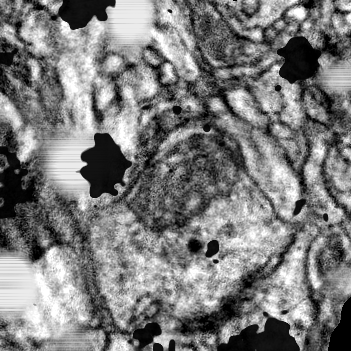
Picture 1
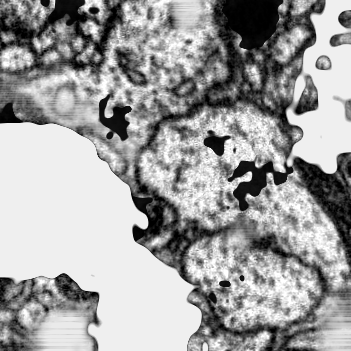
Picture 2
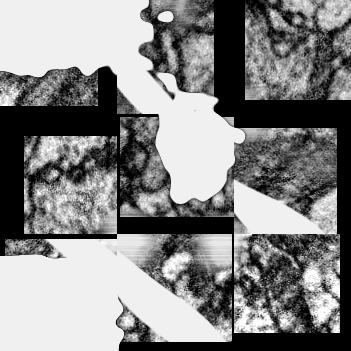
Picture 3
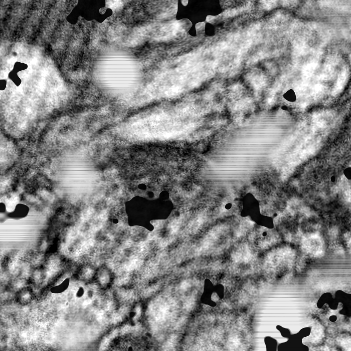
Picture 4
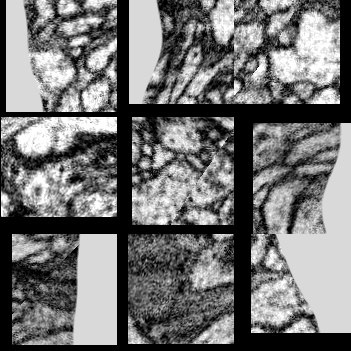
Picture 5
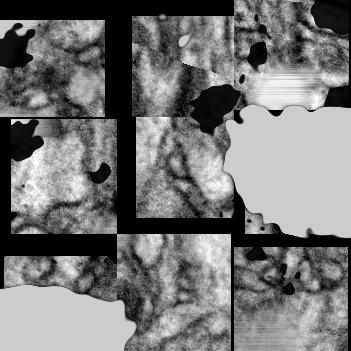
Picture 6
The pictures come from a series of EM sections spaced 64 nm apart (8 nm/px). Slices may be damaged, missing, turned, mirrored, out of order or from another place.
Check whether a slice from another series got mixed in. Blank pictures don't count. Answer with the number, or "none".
2

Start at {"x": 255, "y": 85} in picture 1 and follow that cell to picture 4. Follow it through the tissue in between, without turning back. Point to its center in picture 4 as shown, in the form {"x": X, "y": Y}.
{"x": 312, "y": 246}

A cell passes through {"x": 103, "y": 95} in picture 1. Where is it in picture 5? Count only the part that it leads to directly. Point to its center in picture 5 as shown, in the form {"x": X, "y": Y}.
{"x": 303, "y": 328}

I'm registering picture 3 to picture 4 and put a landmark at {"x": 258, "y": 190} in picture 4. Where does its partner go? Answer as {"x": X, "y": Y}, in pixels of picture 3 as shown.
{"x": 217, "y": 204}

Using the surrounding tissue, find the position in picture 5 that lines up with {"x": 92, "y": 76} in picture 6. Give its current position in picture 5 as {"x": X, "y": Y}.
{"x": 190, "y": 141}

